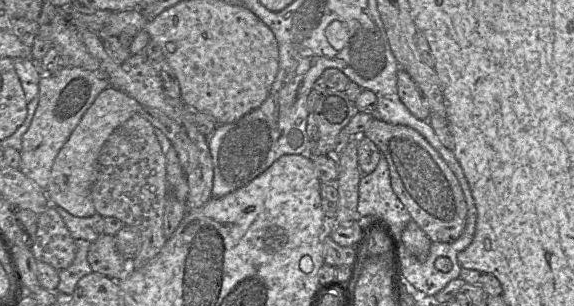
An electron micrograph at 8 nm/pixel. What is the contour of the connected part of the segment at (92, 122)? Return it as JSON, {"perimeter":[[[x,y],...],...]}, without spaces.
{"perimeter":[[[112,86],[97,96],[54,160],[45,189],[52,205],[60,206],[76,217],[92,217],[97,213],[91,188],[97,176],[100,151],[109,136],[134,114],[138,114],[140,107],[134,98]]]}

